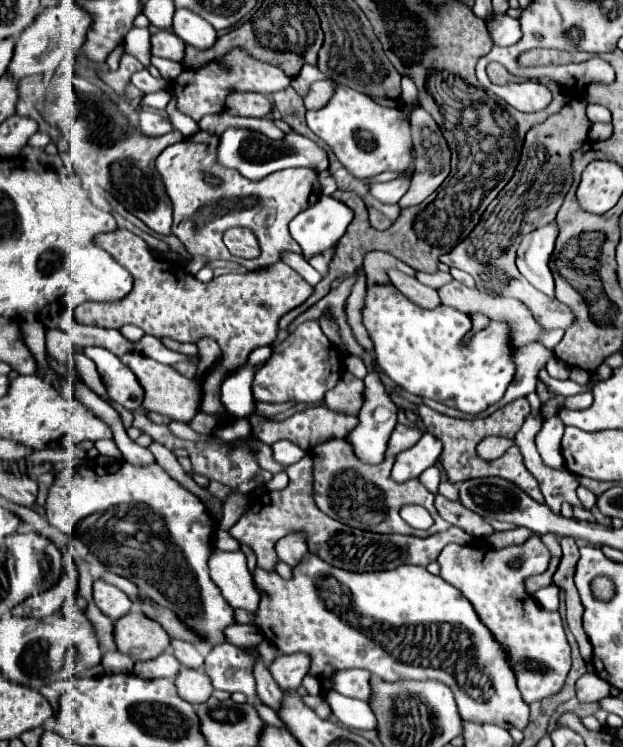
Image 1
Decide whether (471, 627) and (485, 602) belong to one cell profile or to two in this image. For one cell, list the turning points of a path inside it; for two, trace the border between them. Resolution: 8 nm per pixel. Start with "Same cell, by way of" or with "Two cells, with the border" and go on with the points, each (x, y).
Two cells, with the border (461, 590), (475, 608), (476, 614), (484, 623), (484, 626), (491, 630), (492, 636), (495, 636), (496, 641)

